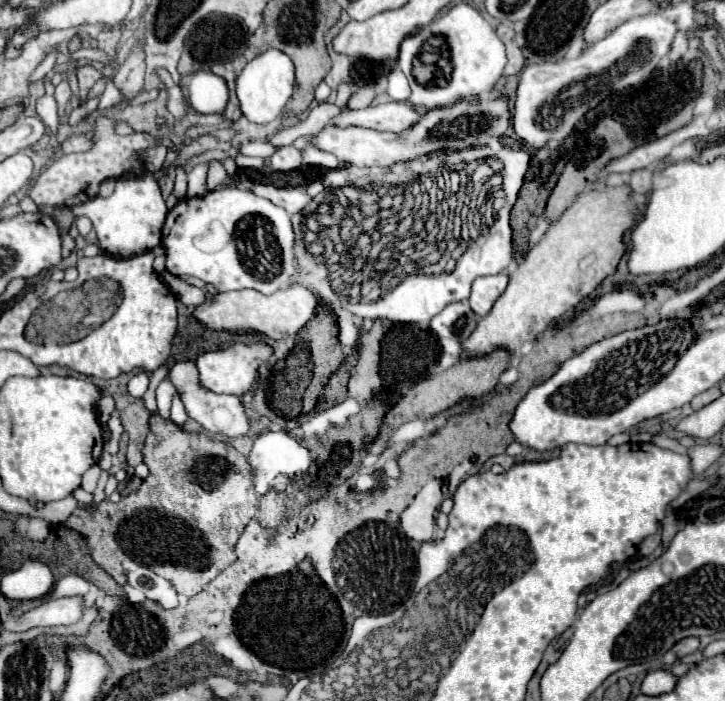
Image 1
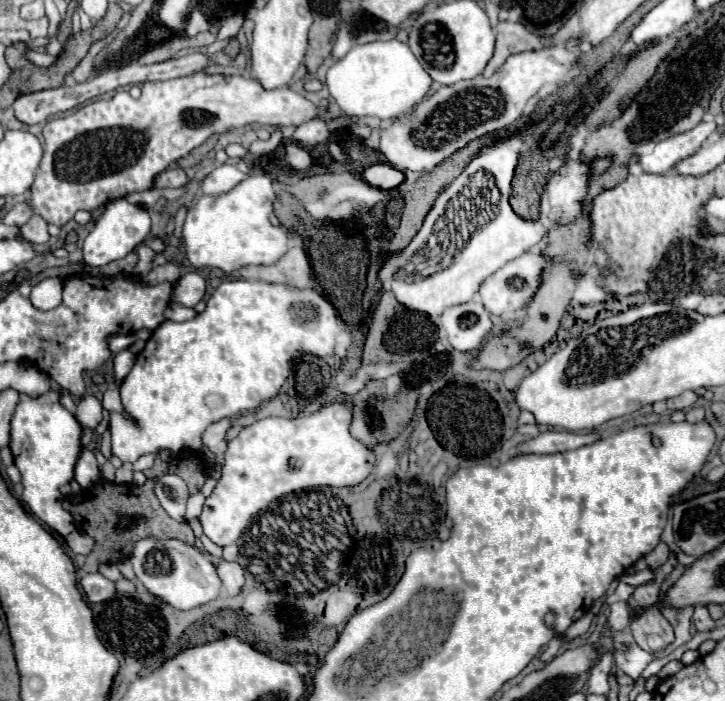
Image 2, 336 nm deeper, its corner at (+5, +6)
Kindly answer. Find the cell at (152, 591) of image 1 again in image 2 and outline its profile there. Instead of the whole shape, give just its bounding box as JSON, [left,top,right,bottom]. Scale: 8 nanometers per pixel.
[132,539,220,609]

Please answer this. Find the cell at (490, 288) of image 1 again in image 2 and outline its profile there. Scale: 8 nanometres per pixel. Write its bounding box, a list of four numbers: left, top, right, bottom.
[480,253,548,319]

